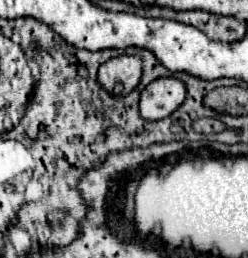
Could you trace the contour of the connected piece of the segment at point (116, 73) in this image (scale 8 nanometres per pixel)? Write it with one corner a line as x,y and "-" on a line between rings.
136,55
112,57
98,69
98,83
102,85
102,89
106,89
110,95
116,97
124,97
132,89
136,89
140,77
142,77
142,61

